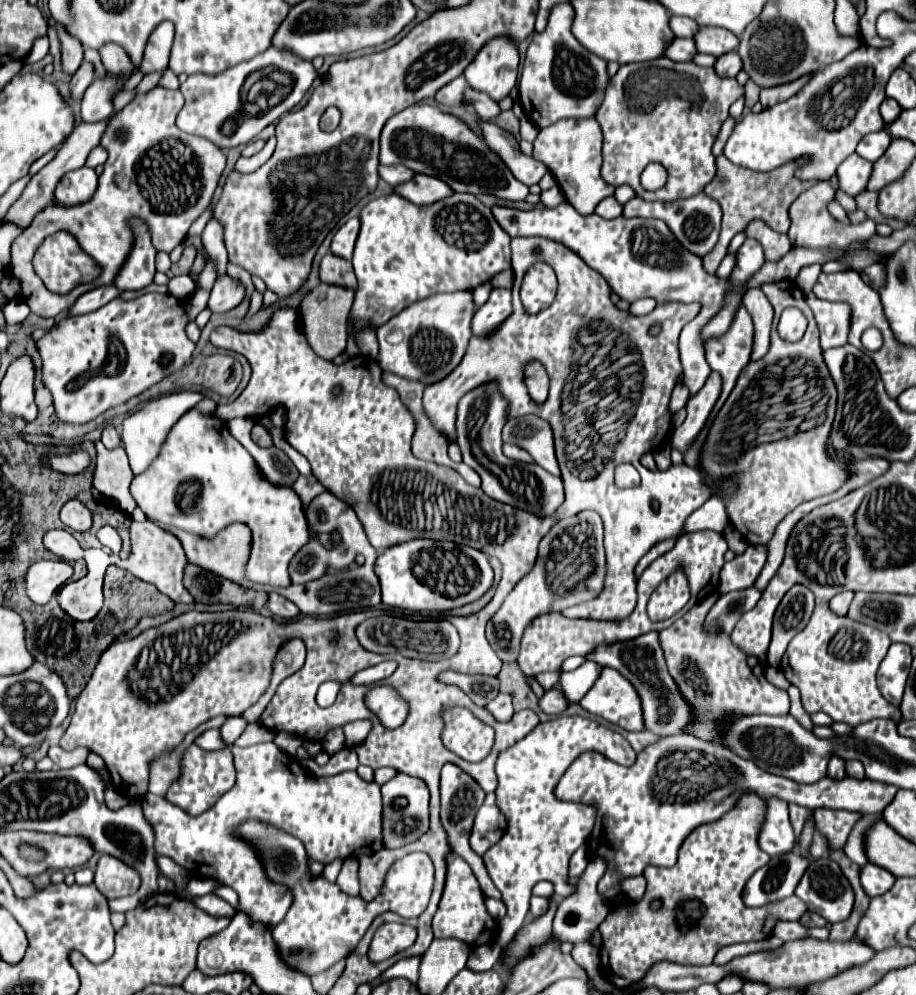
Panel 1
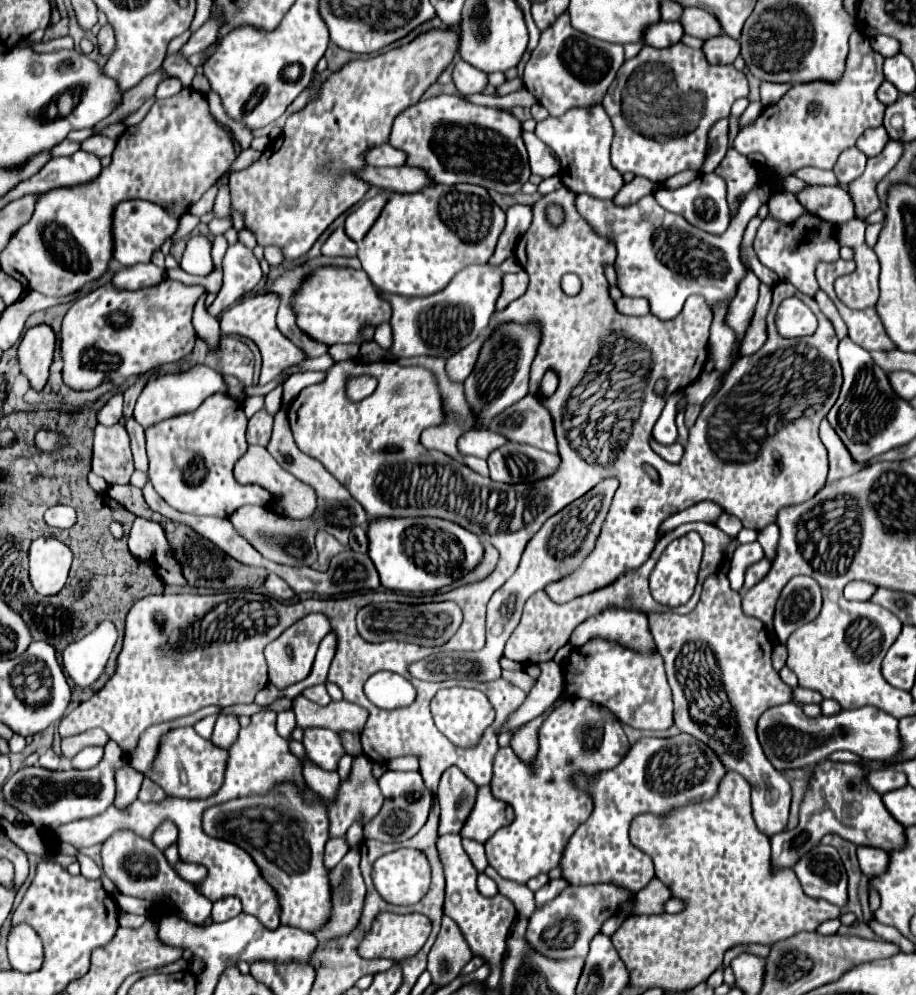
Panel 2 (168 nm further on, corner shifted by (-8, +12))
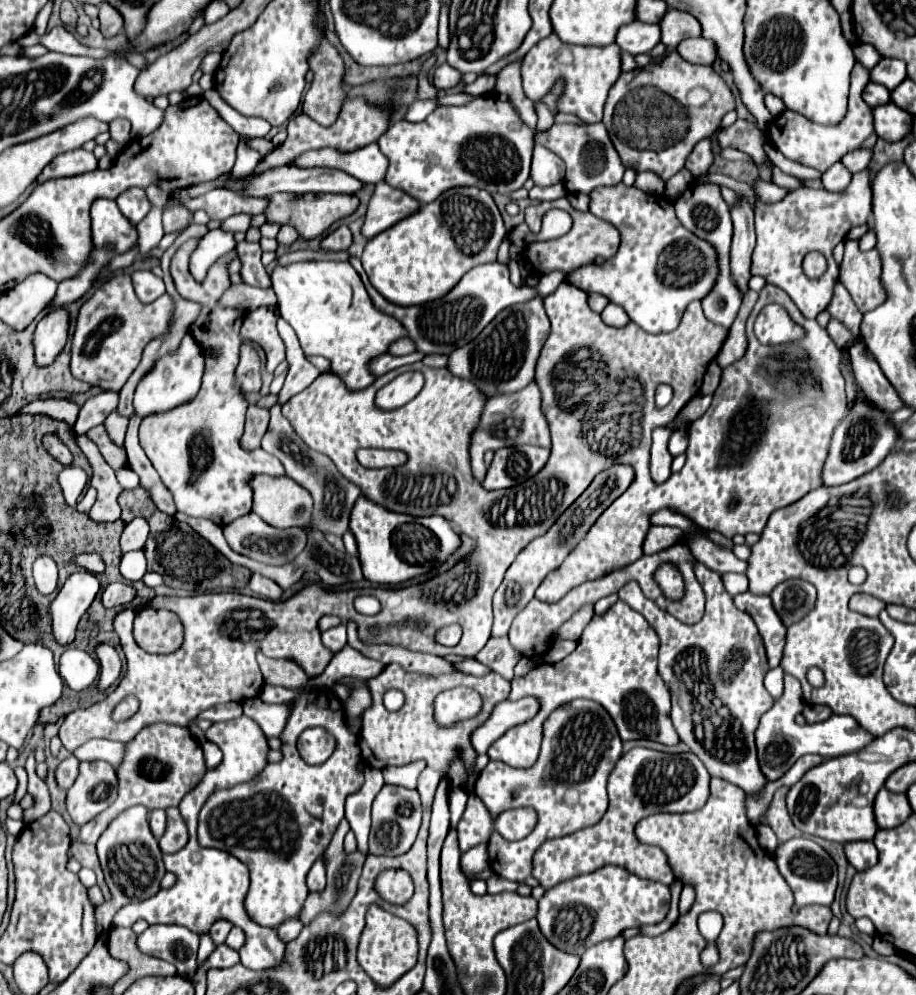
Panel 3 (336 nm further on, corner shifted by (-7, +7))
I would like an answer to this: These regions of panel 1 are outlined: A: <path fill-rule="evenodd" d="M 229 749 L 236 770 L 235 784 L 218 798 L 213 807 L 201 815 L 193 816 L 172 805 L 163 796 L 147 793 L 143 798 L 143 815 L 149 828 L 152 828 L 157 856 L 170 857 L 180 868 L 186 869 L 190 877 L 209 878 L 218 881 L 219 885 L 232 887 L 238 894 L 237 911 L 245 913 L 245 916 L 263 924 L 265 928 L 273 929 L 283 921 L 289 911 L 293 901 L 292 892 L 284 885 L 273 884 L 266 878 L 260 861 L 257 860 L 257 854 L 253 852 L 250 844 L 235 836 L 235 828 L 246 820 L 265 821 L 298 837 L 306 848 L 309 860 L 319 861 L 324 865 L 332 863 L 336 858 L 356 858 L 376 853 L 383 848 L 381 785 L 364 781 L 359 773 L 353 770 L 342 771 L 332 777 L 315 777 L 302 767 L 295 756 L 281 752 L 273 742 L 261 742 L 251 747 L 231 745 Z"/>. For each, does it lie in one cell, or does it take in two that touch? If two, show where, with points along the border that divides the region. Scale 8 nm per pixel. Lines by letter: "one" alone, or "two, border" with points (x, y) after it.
A: one

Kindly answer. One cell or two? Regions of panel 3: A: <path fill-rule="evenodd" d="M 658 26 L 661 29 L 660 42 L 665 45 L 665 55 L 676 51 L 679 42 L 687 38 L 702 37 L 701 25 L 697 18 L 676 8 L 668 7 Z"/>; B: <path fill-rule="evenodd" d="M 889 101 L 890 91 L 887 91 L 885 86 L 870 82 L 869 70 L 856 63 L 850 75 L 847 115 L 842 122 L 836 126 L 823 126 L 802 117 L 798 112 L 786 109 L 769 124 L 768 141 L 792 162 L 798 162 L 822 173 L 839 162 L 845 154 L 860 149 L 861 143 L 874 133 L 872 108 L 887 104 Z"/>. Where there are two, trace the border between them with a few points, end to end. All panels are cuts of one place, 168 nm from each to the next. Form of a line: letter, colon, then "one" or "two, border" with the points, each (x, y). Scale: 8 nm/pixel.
A: one
B: two, border (869, 80), (862, 89), (861, 97), (871, 109)

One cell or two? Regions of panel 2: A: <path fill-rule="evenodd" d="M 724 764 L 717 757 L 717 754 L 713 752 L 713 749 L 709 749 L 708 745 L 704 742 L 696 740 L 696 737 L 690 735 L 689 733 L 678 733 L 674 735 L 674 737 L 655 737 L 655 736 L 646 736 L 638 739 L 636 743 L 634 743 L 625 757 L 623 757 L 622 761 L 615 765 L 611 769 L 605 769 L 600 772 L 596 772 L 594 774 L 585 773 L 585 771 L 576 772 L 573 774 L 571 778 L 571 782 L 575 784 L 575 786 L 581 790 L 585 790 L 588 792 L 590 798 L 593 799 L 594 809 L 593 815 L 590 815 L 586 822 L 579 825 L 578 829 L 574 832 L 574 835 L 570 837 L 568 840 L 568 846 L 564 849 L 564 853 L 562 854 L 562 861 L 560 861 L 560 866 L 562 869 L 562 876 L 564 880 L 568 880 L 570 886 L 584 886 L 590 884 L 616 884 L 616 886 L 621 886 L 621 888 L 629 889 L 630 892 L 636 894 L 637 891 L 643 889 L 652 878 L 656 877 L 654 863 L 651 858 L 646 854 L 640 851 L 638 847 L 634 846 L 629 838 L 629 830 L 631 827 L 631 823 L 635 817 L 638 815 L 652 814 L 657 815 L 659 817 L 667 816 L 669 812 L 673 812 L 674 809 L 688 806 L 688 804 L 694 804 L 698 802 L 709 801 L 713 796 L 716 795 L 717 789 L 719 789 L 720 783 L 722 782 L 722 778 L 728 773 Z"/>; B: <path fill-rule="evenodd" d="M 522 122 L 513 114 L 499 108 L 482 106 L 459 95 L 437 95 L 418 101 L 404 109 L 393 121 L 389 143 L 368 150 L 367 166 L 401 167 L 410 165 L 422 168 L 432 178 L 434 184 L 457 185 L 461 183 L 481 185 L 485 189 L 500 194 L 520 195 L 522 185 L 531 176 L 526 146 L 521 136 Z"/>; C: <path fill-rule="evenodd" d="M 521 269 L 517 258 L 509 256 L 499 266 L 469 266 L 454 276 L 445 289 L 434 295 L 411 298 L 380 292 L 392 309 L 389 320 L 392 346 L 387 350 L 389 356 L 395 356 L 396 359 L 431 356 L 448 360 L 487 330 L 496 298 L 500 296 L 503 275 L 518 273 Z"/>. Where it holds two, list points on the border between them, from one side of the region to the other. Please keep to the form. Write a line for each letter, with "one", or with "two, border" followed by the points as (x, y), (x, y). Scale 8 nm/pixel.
A: one
B: two, border (388, 144), (403, 150), (407, 155), (405, 161), (407, 163)
C: one

